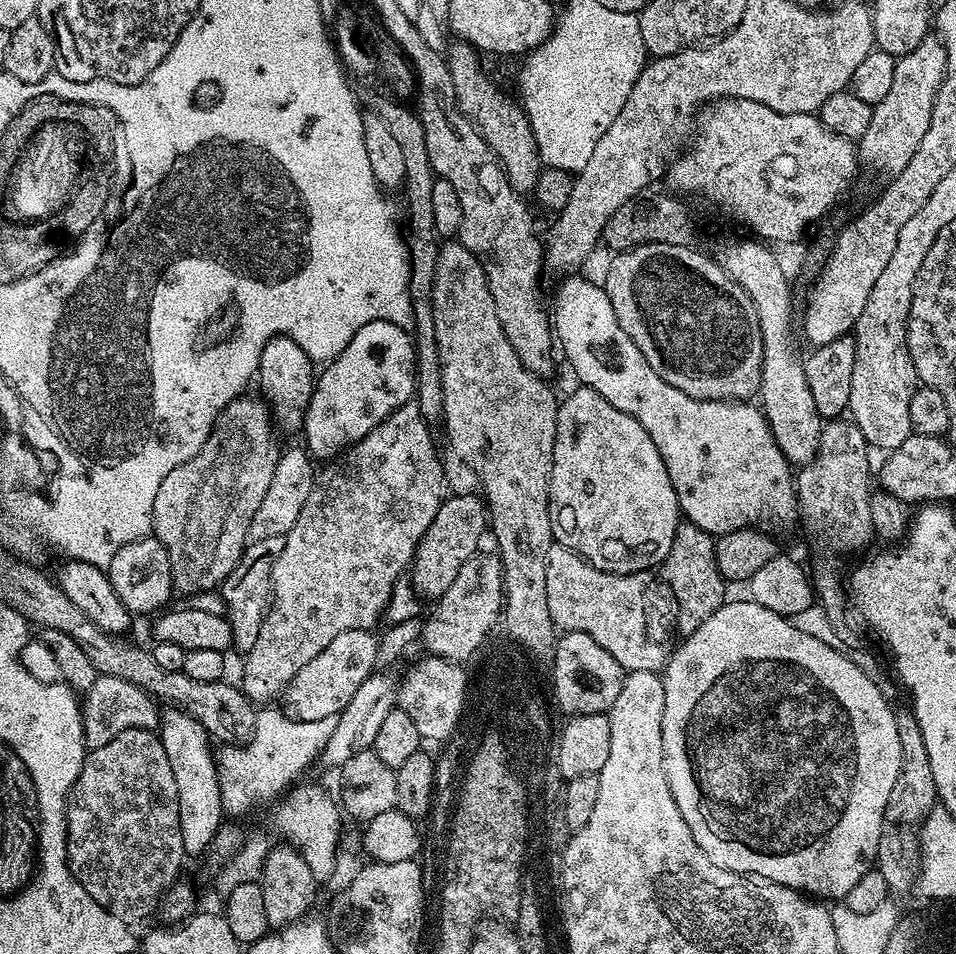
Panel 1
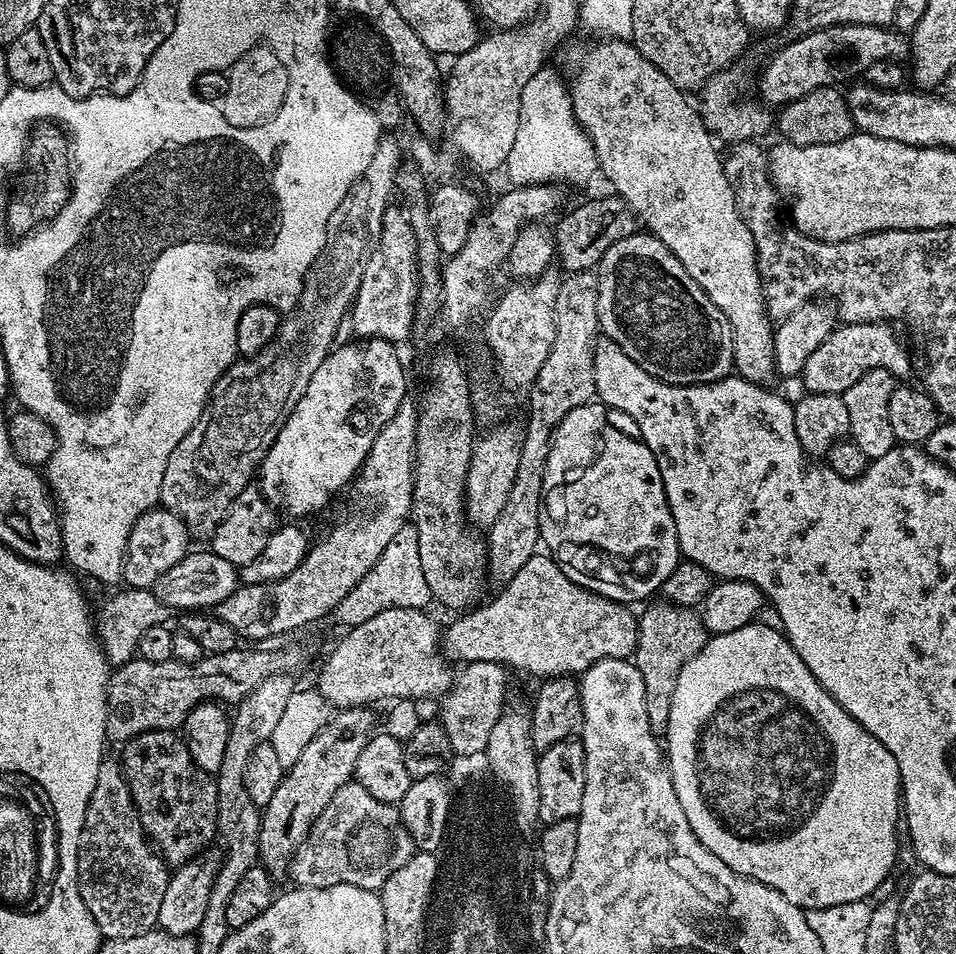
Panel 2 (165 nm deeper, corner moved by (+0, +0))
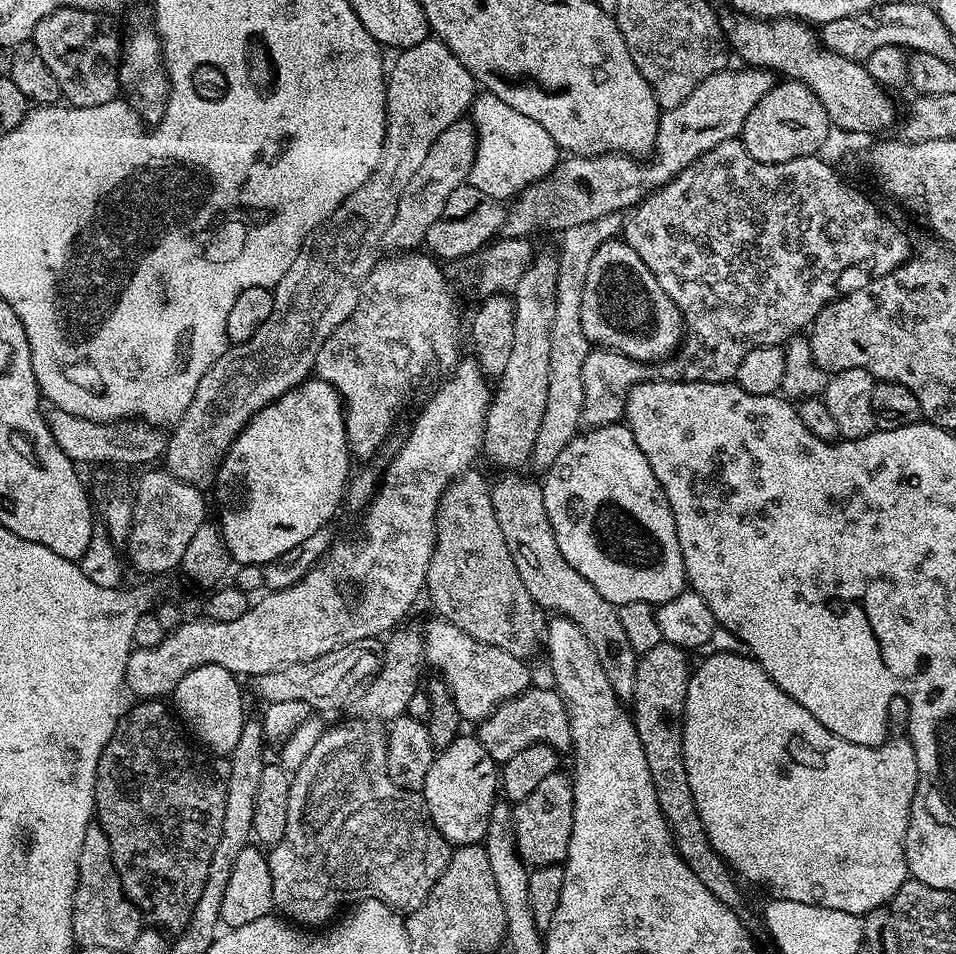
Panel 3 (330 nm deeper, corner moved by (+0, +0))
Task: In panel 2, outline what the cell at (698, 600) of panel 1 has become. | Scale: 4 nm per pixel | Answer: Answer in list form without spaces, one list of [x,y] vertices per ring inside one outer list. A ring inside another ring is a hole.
[[[671,602],[659,603],[649,603],[649,608],[639,613],[634,663],[646,685],[646,716],[650,718],[652,731],[664,734],[670,722],[670,702],[674,702],[678,674],[682,674],[682,666],[686,666],[686,662],[702,650],[702,646],[710,639],[710,633],[695,607]]]

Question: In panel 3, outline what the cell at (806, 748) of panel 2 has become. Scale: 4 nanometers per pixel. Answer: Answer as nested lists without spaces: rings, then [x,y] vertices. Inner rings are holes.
[[[713,651],[710,656],[706,657],[700,665],[695,665],[694,671],[688,677],[688,693],[686,694],[686,706],[684,707],[684,733],[682,734],[682,750],[684,751],[684,761],[686,762],[686,778],[690,782],[690,794],[694,794],[694,806],[698,810],[698,818],[702,818],[702,826],[708,835],[708,841],[714,846],[714,850],[718,855],[730,865],[731,871],[737,877],[745,876],[752,884],[761,884],[764,888],[772,891],[771,895],[777,900],[789,900],[790,902],[806,902],[814,906],[822,906],[830,910],[846,910],[846,914],[854,914],[863,917],[865,912],[891,905],[894,894],[898,894],[898,886],[902,886],[902,882],[909,879],[908,863],[906,862],[906,854],[904,853],[904,843],[906,842],[906,830],[908,829],[908,819],[912,813],[912,803],[916,797],[916,787],[918,786],[918,758],[914,754],[914,746],[912,741],[907,738],[895,740],[889,738],[883,744],[875,746],[870,744],[855,744],[854,742],[846,742],[842,738],[838,738],[830,730],[826,730],[826,726],[822,726],[822,722],[818,722],[818,718],[814,718],[814,714],[810,714],[810,710],[806,710],[794,698],[790,698],[790,694],[786,694],[776,685],[770,678],[770,674],[766,674],[766,670],[762,670],[762,666],[757,660],[752,659],[751,655],[740,655],[738,653],[726,653]]]

